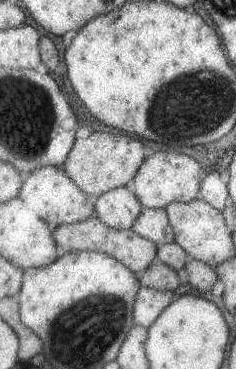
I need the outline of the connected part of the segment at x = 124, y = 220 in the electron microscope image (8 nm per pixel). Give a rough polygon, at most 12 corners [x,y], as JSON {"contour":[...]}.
{"contour":[[132,186],[96,198],[108,227],[133,229],[144,209]]}

